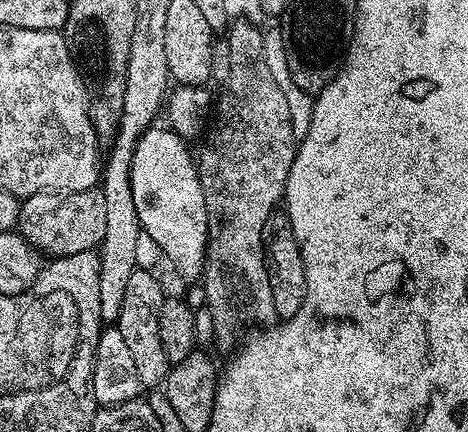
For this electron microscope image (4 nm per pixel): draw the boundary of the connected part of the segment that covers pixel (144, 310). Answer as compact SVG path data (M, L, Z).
M138 268L126 283L126 296L122 296L122 312L116 317L115 329L122 332L122 340L134 359L134 368L138 368L138 380L141 387L156 388L168 376L170 363L166 351L162 348L162 336L158 336L158 320L160 309L166 297L166 291L160 282L151 274L151 269Z

